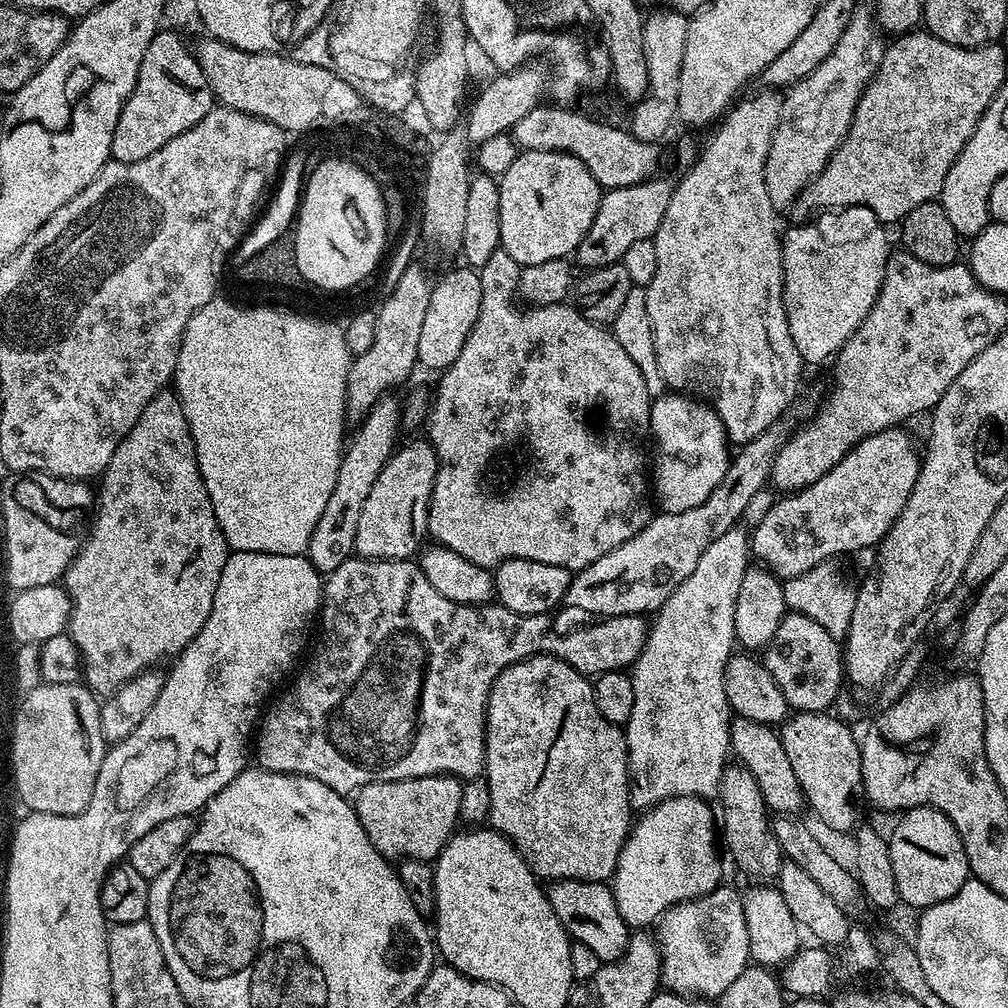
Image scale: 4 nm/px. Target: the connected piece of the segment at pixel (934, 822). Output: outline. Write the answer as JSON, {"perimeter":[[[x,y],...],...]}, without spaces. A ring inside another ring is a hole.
{"perimeter":[[[931,806],[910,808],[901,816],[887,837],[899,899],[915,910],[923,910],[954,898],[970,878],[966,850],[954,822]]]}

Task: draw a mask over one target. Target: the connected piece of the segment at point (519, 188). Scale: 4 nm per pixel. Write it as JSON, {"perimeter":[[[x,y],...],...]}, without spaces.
{"perimeter":[[[550,150],[521,151],[498,180],[501,192],[500,247],[521,266],[571,257],[598,213],[602,195],[600,183],[578,158]]]}

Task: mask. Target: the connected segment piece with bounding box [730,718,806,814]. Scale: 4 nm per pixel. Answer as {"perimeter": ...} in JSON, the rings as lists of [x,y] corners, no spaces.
{"perimeter":[[[733,719],[730,724],[730,752],[735,759],[737,756],[736,760],[753,775],[769,809],[778,814],[792,814],[797,811],[795,808],[805,807],[805,798],[794,778],[790,758],[786,758],[786,750],[782,750],[780,733],[775,727],[753,720]]]}

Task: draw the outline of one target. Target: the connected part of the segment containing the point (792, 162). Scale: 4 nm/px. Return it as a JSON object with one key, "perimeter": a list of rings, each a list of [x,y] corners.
{"perimeter":[[[864,6],[857,7],[846,30],[842,30],[842,38],[838,38],[838,46],[830,50],[830,58],[826,58],[826,62],[822,62],[822,66],[818,66],[814,74],[806,74],[802,82],[798,82],[783,93],[781,120],[773,132],[769,153],[766,154],[764,172],[766,194],[769,195],[770,202],[776,209],[784,210],[788,207],[791,209],[799,198],[800,191],[824,169],[826,162],[844,141],[844,135],[852,125],[854,110],[868,88],[869,82],[876,77],[876,72],[880,68],[886,47],[886,40],[883,38],[885,39],[873,13],[869,9],[867,12]]]}

